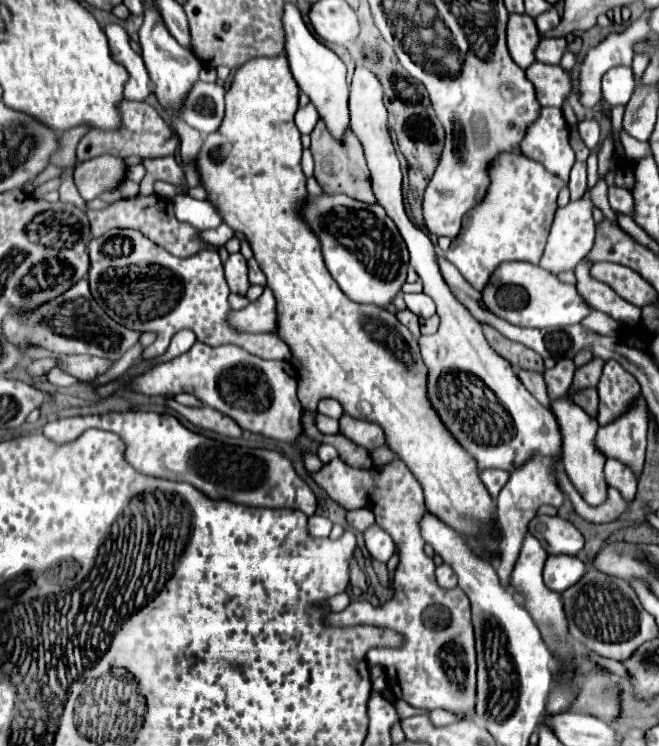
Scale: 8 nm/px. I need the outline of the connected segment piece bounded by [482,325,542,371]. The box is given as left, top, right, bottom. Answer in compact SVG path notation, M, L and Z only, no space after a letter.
M482 325L484 329L484 337L486 341L490 343L490 347L502 355L504 359L510 361L510 365L514 369L534 369L534 371L542 371L542 359L536 351L524 347L522 343L516 343L516 341L510 341L506 339L504 335L500 335L494 327L488 327L488 325Z

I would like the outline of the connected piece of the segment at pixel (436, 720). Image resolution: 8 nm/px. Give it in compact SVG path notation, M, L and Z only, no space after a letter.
M436 709L436 711L432 711L430 713L430 721L434 723L434 725L448 725L448 723L454 723L456 721L456 717L452 715L452 713L448 713L448 711L444 711L444 709Z

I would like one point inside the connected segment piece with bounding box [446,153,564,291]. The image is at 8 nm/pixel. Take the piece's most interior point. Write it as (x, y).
(512, 223)

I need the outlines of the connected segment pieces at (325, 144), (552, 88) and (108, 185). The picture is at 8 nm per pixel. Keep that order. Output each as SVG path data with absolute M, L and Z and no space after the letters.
M320 119L314 127L314 131L310 133L310 137L312 137L310 151L314 155L314 177L316 177L318 185L322 187L322 191L326 191L328 195L344 193L344 195L354 197L358 201L376 203L376 197L372 195L372 181L368 175L364 149L360 147L352 129L348 129L344 133L344 139L338 141L338 139L332 139L332 133L328 131L328 127L324 127L324 121Z
M536 61L528 67L526 77L536 87L536 97L542 107L562 107L574 91L570 73L560 65L544 65Z
M100 155L76 165L74 181L84 201L100 197L104 191L114 191L126 179L126 161L114 155Z

